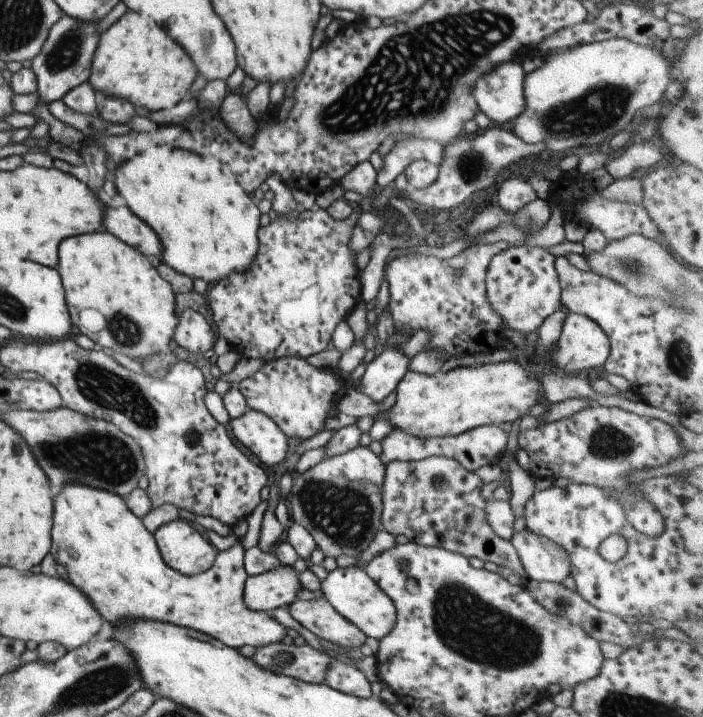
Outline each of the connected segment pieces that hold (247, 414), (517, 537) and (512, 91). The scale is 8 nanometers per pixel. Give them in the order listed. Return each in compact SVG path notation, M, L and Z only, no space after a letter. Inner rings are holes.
M247 409L237 418L229 419L233 438L243 444L265 466L282 462L287 454L287 438L279 427L259 411Z
M529 529L514 532L510 543L517 551L519 564L530 579L561 583L570 574L567 553L559 543Z
M507 61L479 76L470 88L479 111L491 124L505 124L522 113L525 101L522 93L523 70L519 61Z

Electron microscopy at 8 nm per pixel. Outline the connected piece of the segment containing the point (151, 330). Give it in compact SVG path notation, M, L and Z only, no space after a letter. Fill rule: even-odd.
M95 232L95 234L81 234L73 238L65 238L59 242L57 250L57 272L62 282L67 310L74 333L87 336L91 342L111 350L113 354L123 354L127 358L141 361L139 358L166 352L169 342L173 341L173 333L178 316L175 314L175 296L169 288L169 284L159 278L155 268L149 264L145 256L141 256L137 250L127 248L123 242L119 242L115 236L107 232Z

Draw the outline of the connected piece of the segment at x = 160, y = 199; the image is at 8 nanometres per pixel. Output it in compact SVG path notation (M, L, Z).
M167 145L139 151L139 154L131 156L127 162L115 166L112 175L117 176L114 187L125 200L126 207L159 236L163 246L163 262L191 278L215 282L233 272L243 272L251 264L258 249L260 213L256 201L243 192L233 178L225 178L219 176L219 172L209 170L211 168L205 164L205 160L195 152Z

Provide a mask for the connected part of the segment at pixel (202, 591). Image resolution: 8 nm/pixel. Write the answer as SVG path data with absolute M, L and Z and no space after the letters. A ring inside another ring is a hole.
M65 482L53 500L53 524L51 524L51 548L49 554L61 566L65 566L71 584L89 598L105 624L131 620L131 618L157 618L177 626L199 630L235 648L235 646L263 647L280 642L285 628L267 613L250 611L242 601L242 592L248 574L244 569L244 552L241 538L229 550L219 551L213 564L202 573L184 575L169 568L159 556L153 535L142 520L135 516L123 498L117 494L97 490L79 482Z

